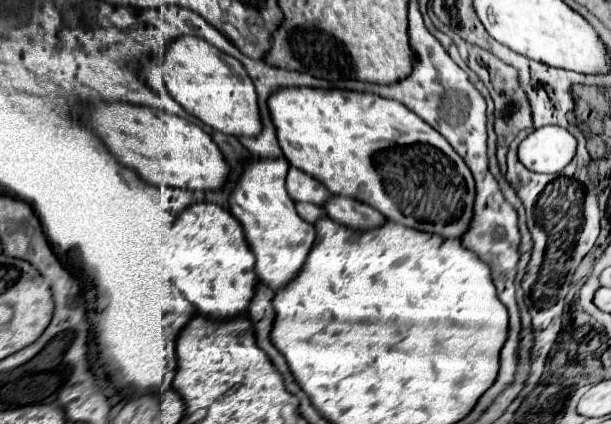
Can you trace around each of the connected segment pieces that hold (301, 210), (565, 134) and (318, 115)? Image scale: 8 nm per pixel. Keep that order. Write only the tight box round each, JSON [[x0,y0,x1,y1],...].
[[297,204,325,224],[519,126,577,174],[269,88,475,238]]

